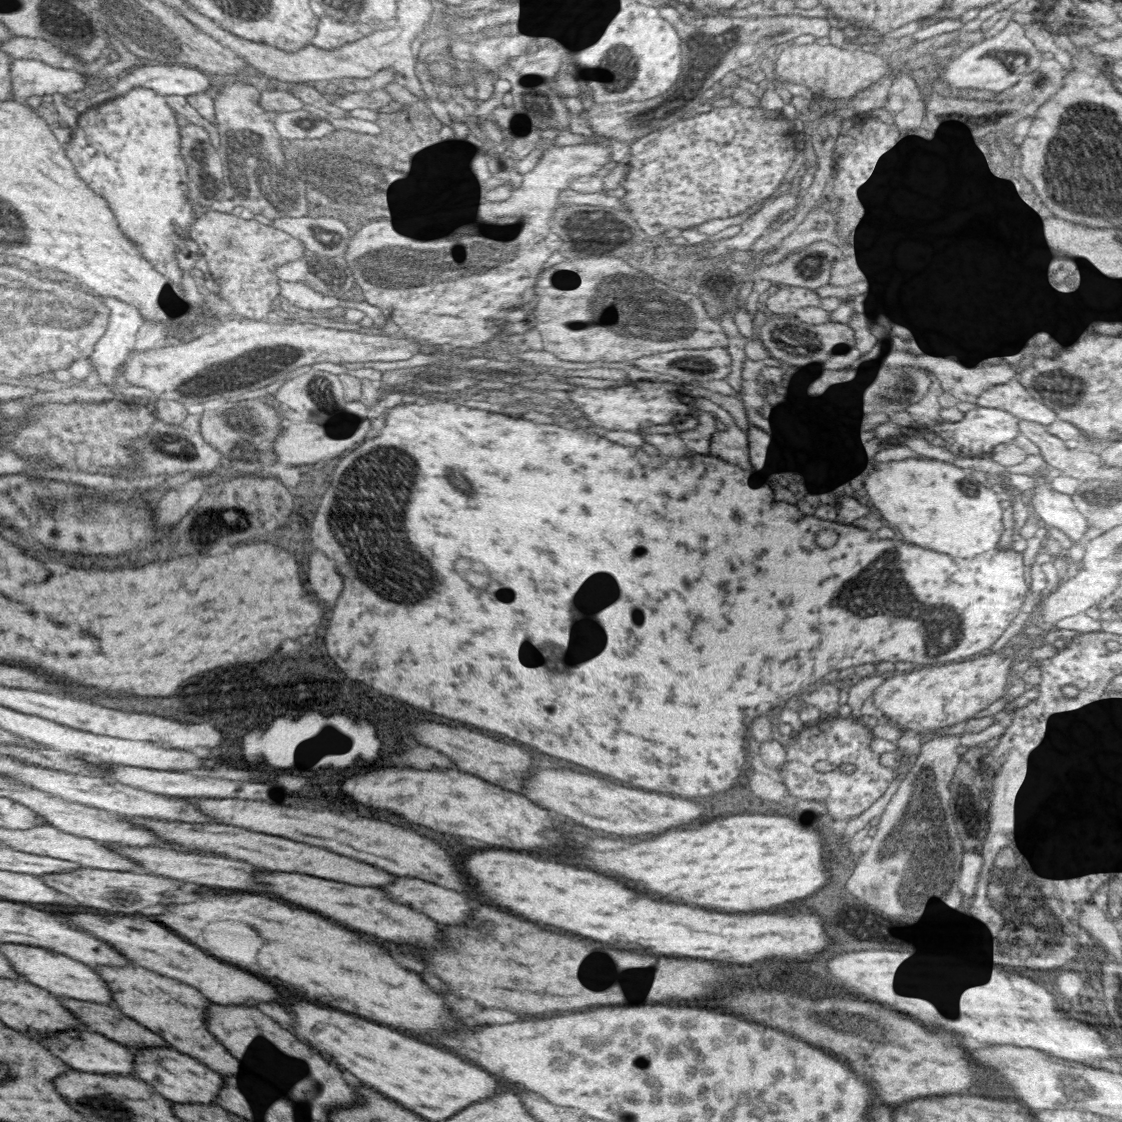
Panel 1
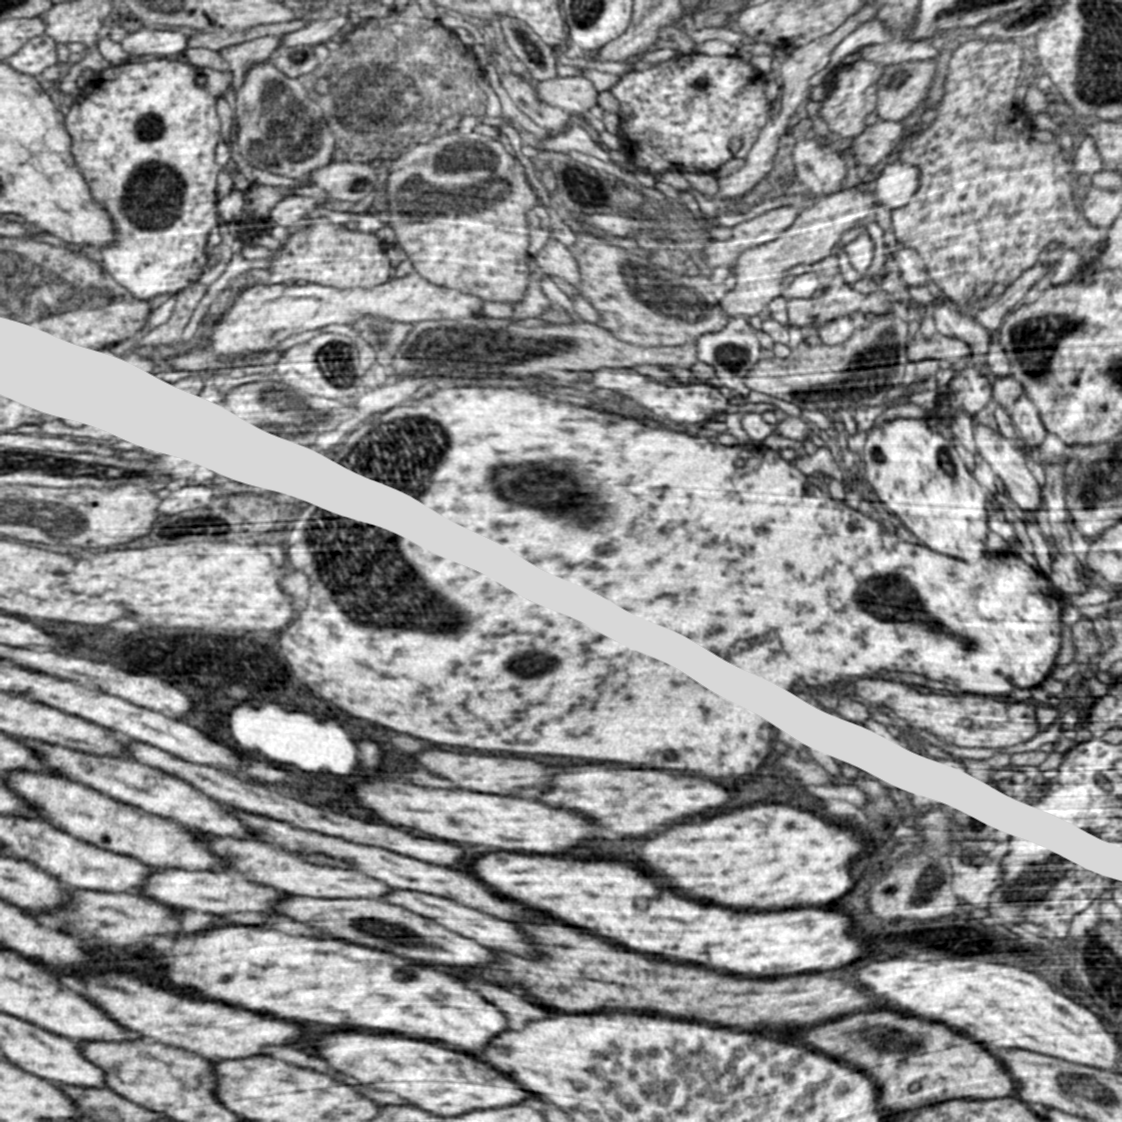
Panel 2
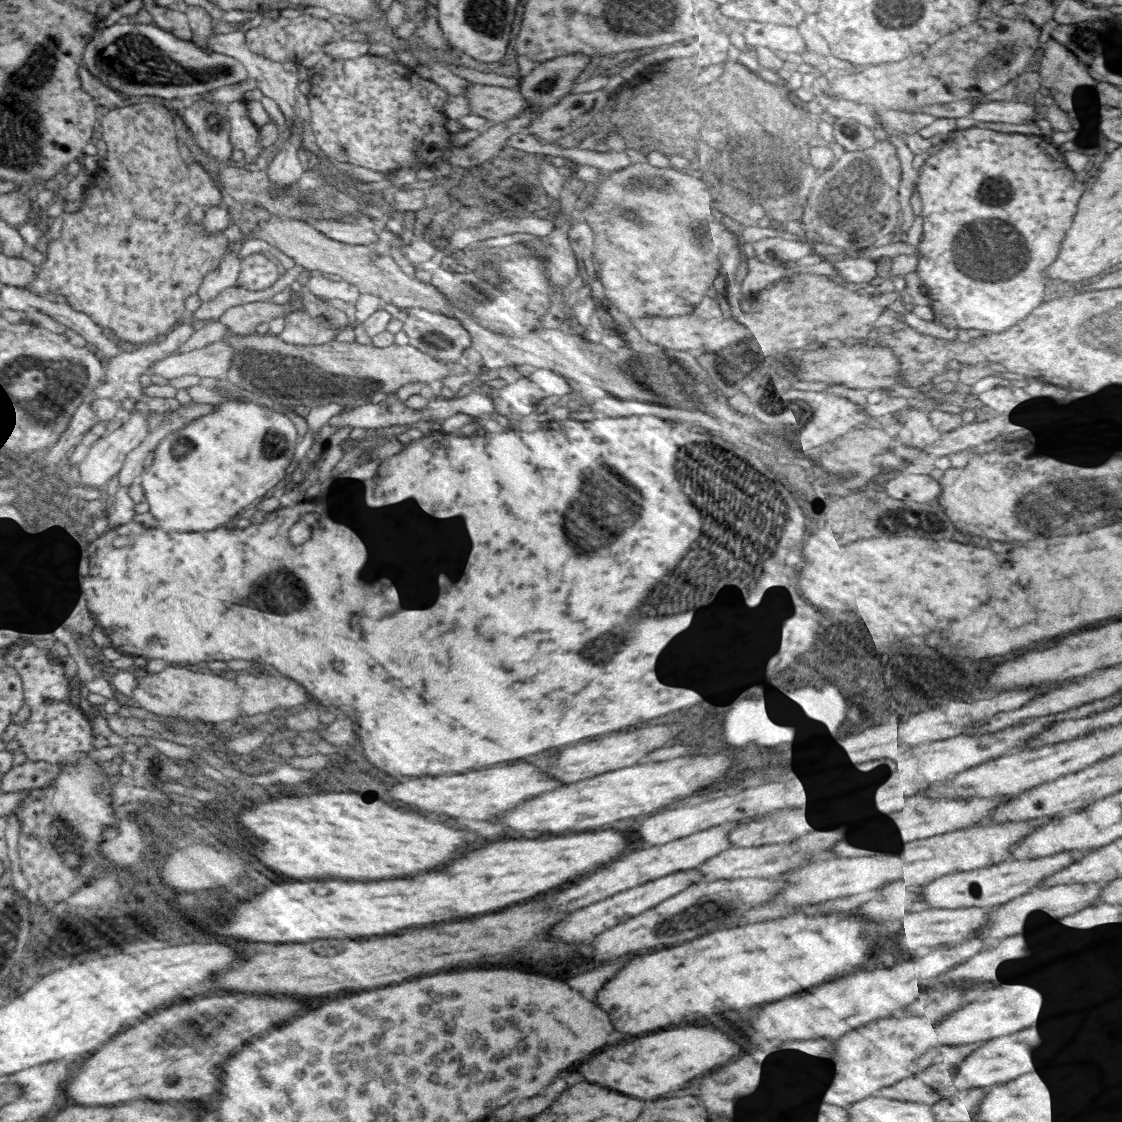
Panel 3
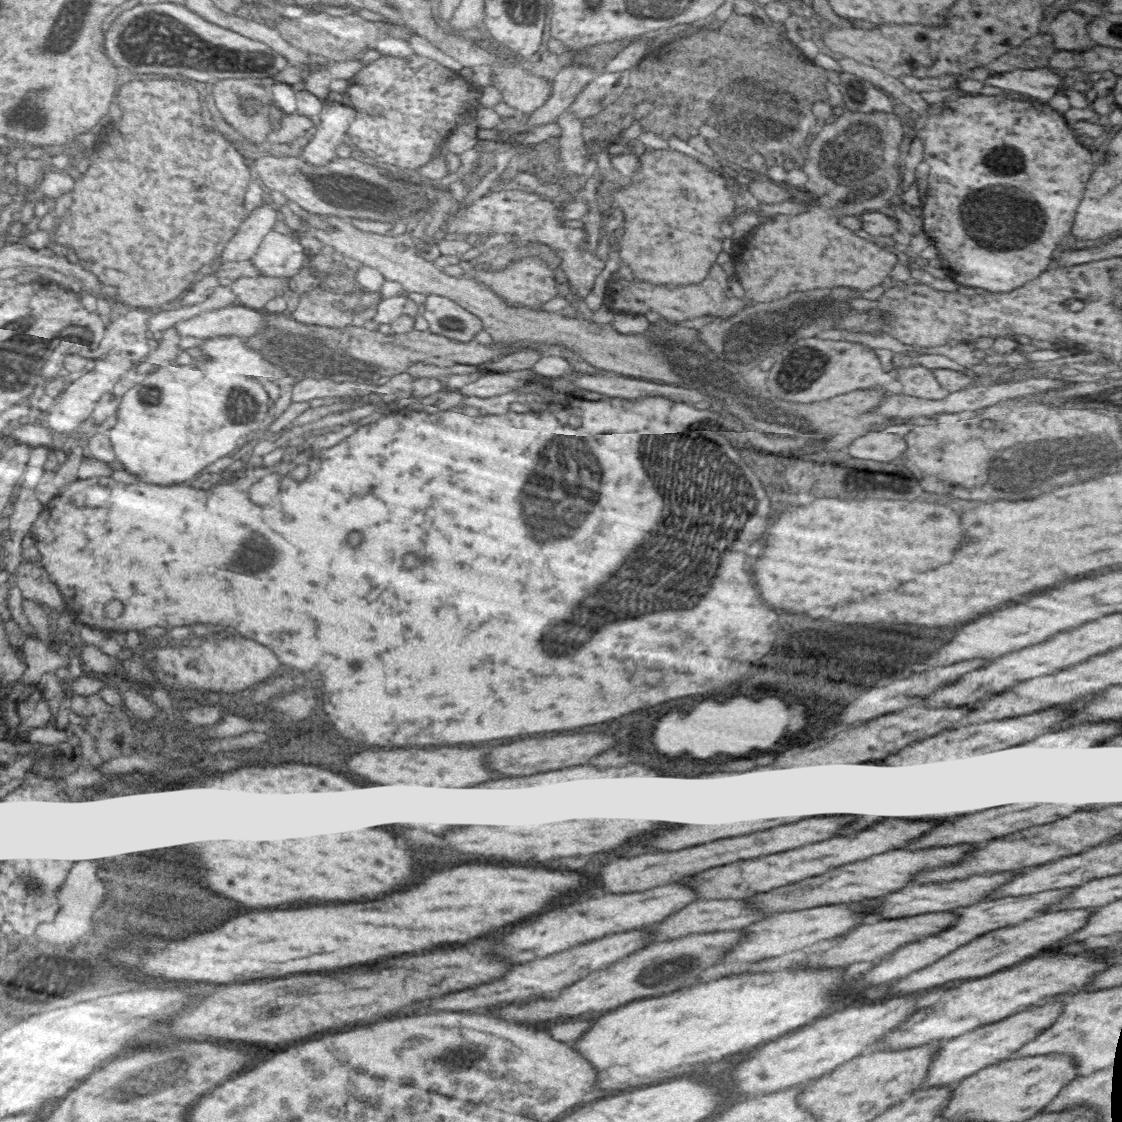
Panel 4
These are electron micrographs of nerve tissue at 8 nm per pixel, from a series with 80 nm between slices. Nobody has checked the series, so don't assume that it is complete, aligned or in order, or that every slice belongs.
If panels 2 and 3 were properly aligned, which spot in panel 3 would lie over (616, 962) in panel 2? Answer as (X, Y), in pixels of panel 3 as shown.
(514, 927)

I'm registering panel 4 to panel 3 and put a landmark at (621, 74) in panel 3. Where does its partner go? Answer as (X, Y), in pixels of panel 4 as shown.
(641, 54)

